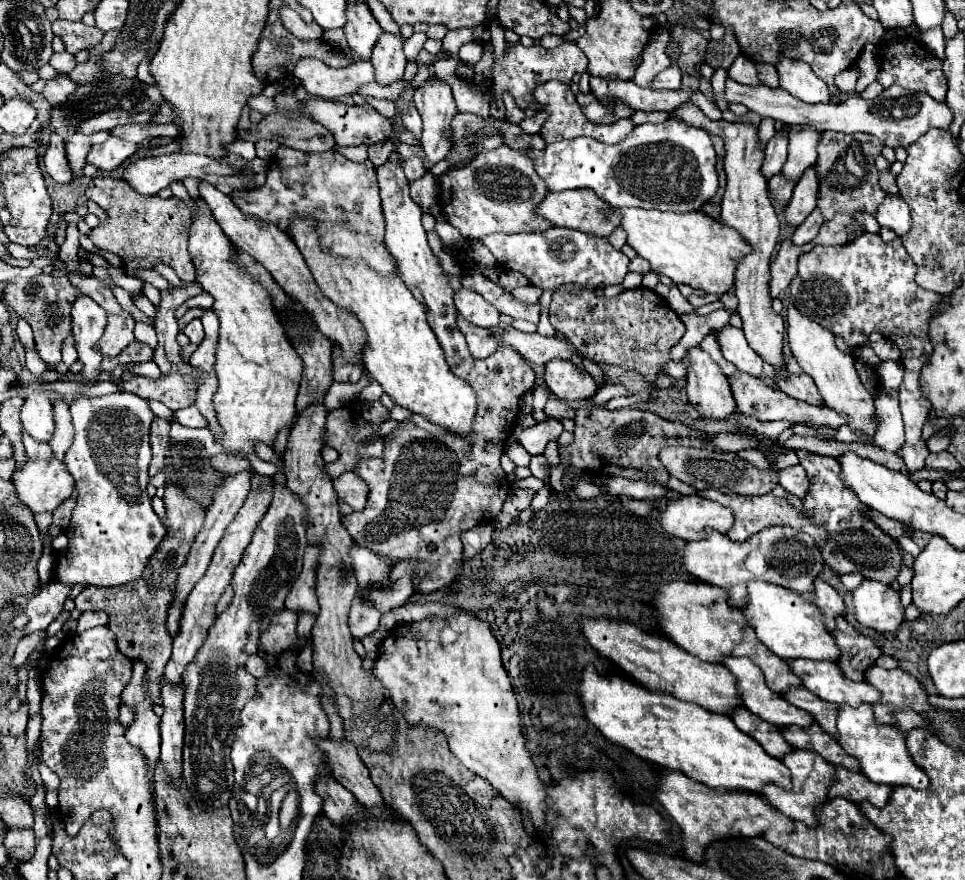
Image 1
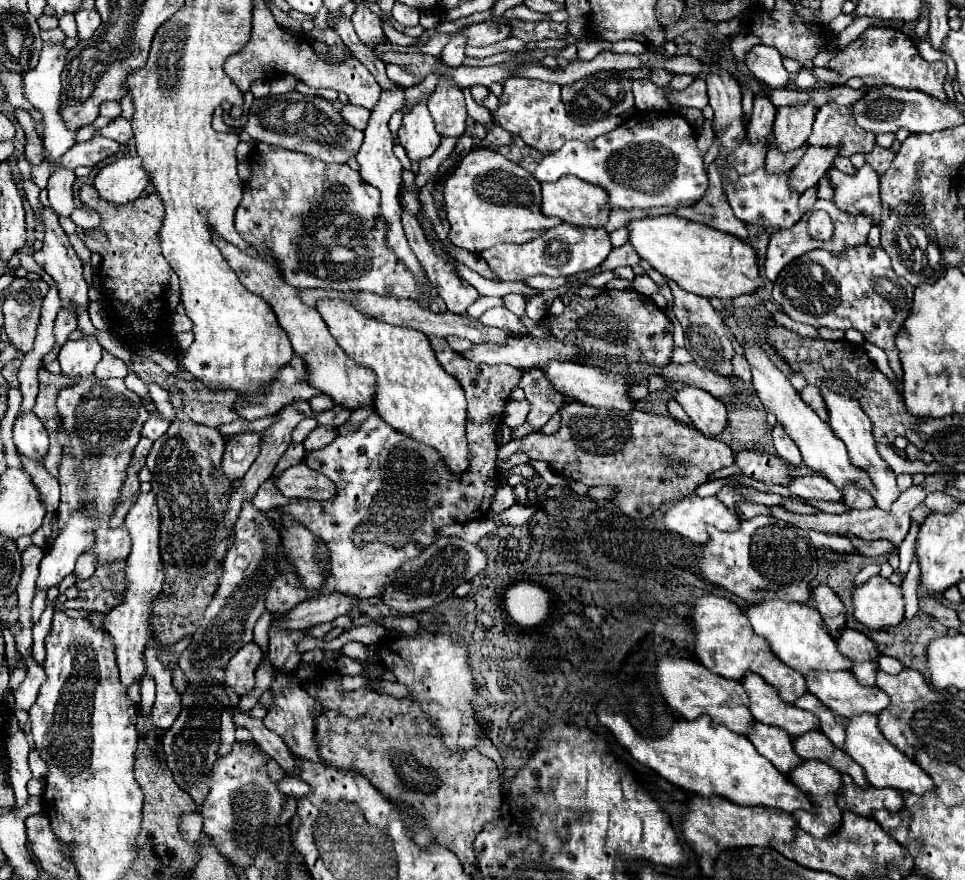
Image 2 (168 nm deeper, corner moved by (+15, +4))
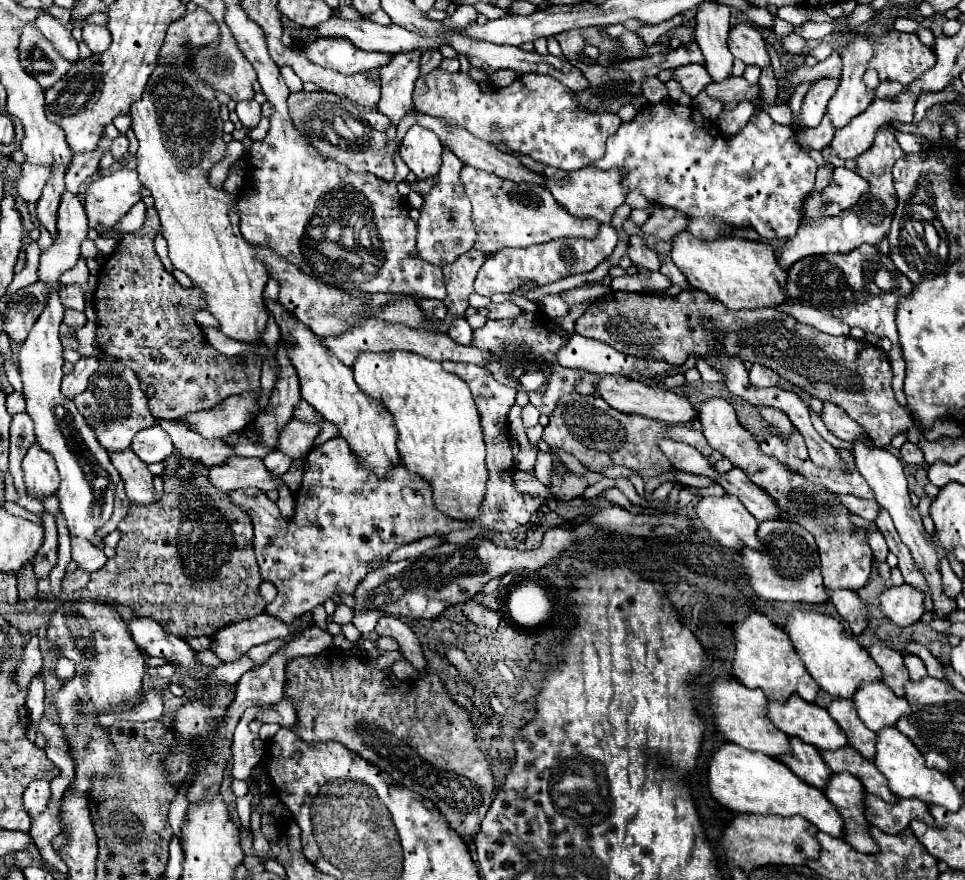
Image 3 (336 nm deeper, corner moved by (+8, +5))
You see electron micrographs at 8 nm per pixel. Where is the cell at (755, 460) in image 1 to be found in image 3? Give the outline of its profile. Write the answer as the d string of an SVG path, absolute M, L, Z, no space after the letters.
M568 394L568 396L562 396L560 402L562 404L558 404L550 416L550 424L544 428L542 440L548 442L550 446L562 448L564 452L572 454L574 458L580 460L582 466L586 466L592 472L602 472L614 466L626 466L634 472L640 472L644 478L670 472L674 470L674 466L658 448L660 438L672 438L672 440L680 440L694 446L696 450L702 452L702 456L710 464L716 464L718 460L724 458L720 452L710 448L710 444L706 444L706 438L700 430L694 430L690 426L684 426L684 424L666 426L652 418L624 414L624 412L614 410L600 396L594 396L594 394L592 396Z

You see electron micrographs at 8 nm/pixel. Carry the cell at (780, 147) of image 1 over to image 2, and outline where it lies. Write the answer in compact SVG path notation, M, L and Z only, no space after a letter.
M755 93L753 99L753 115L751 115L751 123L747 127L747 137L749 141L759 141L759 139L767 139L771 137L771 129L773 129L773 121L775 121L775 105L769 101L767 93Z

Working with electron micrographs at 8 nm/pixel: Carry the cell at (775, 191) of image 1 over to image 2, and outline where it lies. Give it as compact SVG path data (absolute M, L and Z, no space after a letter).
M809 143L803 145L803 149L795 149L793 153L781 153L775 149L767 151L767 171L769 173L783 173L789 171L791 167L797 165L797 161L805 155L805 149L809 147Z

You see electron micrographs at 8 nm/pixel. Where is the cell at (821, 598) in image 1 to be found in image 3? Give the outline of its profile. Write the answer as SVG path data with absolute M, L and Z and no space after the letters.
M830 590L828 596L840 618L848 624L850 632L854 636L862 634L868 626L868 610L864 602L858 598L858 594L854 590Z

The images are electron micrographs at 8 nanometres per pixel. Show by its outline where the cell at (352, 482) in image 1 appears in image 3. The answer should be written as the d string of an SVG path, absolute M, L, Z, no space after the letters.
M234 456L222 466L212 466L210 476L212 484L216 484L220 490L258 488L262 492L270 492L286 486L282 476L272 476L260 458Z

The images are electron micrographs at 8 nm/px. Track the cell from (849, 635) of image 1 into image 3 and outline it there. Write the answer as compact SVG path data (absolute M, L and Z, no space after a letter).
M874 644L866 650L874 658L878 668L882 670L882 682L888 688L892 688L892 692L896 696L904 696L904 684L906 684L906 680L910 680L910 676L906 676L906 666L904 666L902 654L888 646L882 646L882 644Z

